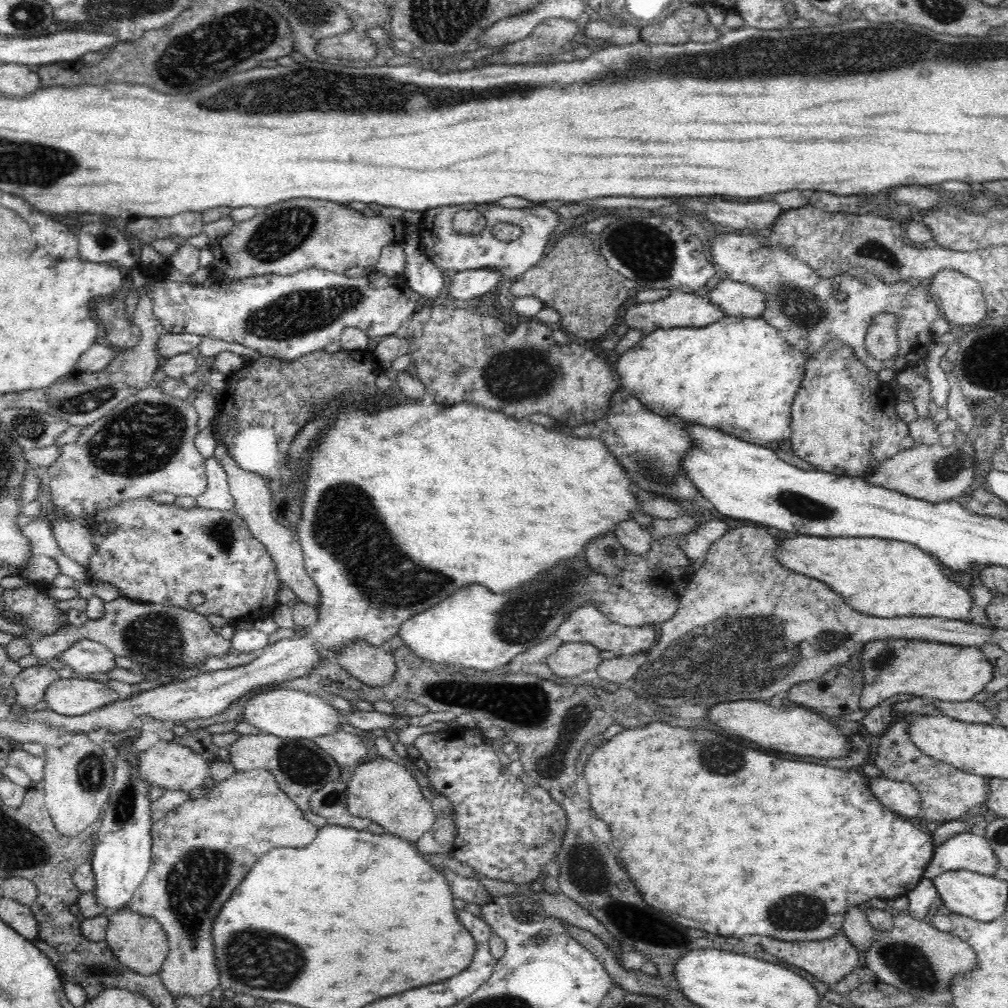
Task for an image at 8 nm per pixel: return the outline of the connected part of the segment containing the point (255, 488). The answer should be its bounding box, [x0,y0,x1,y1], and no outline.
[215,445,320,606]

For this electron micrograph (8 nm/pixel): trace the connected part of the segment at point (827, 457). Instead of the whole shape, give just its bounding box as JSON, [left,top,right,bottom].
[788,341,915,477]

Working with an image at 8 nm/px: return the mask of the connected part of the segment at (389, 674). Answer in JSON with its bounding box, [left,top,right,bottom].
[337,641,397,688]

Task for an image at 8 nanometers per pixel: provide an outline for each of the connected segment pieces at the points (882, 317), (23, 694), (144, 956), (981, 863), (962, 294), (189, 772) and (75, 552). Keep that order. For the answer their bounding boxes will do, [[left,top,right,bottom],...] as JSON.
[[865,312,899,361],[10,665,61,708],[105,906,169,976],[923,829,998,881],[928,269,987,330],[137,740,210,794],[51,515,94,567]]

